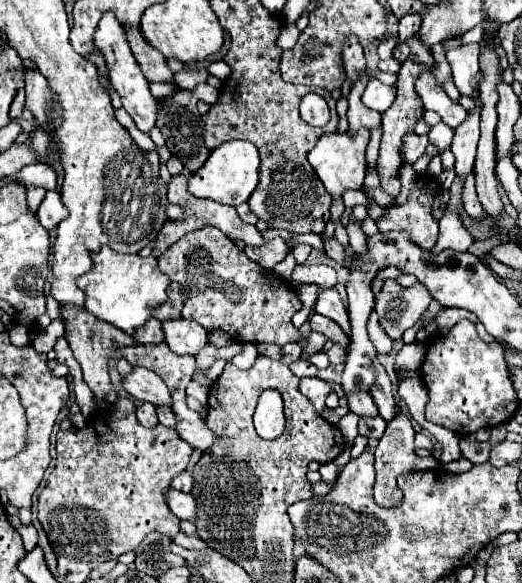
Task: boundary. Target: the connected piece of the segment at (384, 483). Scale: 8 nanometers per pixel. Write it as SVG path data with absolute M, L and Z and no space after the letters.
M399 416L395 418L395 422L389 422L387 424L387 430L383 434L383 438L379 440L377 444L377 450L375 450L375 470L377 470L377 482L375 482L375 502L379 506L395 506L399 504L399 490L397 490L397 484L395 484L395 478L399 474L409 474L409 472L415 472L415 470L431 470L431 468L437 468L439 462L429 456L429 458L419 458L415 454L415 444L413 444L413 436L415 436L415 430L409 422L407 416Z

